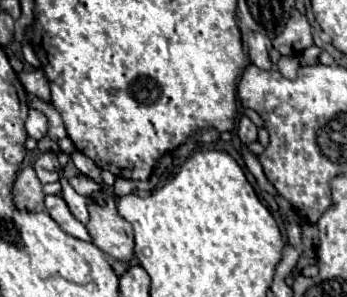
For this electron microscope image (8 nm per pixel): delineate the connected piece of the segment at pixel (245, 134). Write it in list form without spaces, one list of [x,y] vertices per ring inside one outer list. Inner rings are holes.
[[[242,115],[242,117],[240,117],[240,123],[238,123],[238,137],[240,137],[240,141],[242,141],[244,145],[256,141],[256,131],[258,131],[258,127],[250,121],[250,117]]]

